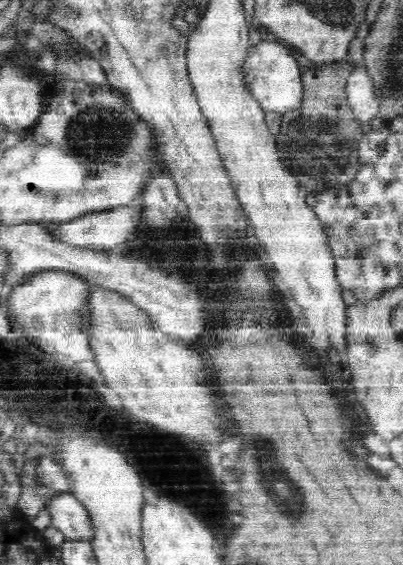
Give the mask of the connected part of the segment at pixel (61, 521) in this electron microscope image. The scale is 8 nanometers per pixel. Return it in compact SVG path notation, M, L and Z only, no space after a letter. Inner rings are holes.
M72 491L59 493L50 502L51 525L59 529L67 541L91 543L96 537L89 510Z

